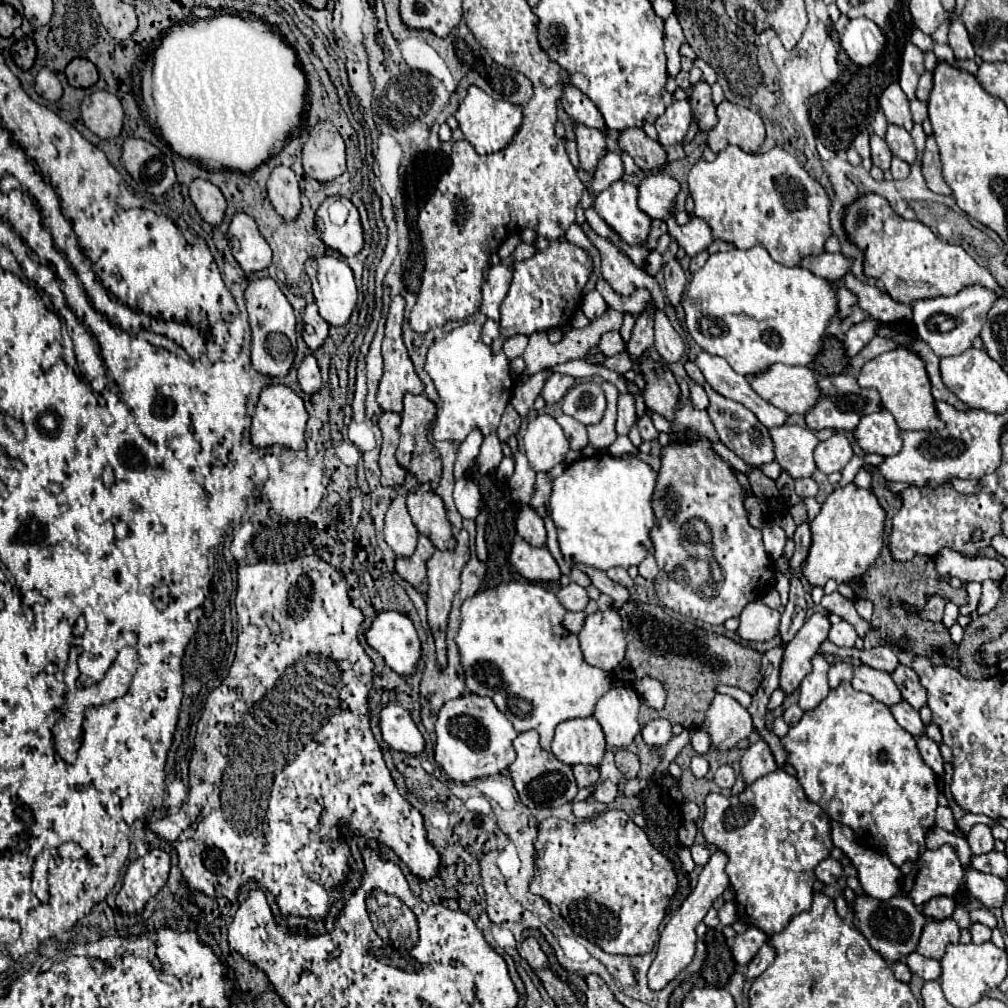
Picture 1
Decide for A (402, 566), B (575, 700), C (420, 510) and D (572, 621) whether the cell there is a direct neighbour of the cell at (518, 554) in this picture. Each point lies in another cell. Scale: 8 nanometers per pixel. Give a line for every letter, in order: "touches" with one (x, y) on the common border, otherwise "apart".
A: apart
B: touches (529, 580)
C: apart
D: apart

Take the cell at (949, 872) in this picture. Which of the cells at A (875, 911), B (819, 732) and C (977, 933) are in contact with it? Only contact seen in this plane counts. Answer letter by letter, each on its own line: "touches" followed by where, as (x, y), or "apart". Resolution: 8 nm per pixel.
A: touches (911, 900)
B: touches (920, 856)
C: apart

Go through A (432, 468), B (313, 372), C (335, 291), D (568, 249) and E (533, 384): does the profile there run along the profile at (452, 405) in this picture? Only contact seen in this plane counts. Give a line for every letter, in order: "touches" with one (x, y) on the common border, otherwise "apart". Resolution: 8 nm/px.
A: touches (432, 420)
B: apart
C: apart
D: touches (494, 352)
E: touches (511, 392)

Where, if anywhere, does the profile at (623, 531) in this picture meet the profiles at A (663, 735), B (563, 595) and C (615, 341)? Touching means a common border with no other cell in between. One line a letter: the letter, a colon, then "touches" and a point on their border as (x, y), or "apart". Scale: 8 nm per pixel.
A: apart
B: apart
C: apart

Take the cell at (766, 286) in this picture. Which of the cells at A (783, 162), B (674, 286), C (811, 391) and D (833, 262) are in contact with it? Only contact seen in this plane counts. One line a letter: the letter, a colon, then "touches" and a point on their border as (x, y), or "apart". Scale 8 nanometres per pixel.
A: touches (769, 255)
B: touches (685, 292)
C: touches (778, 362)
D: touches (816, 274)

